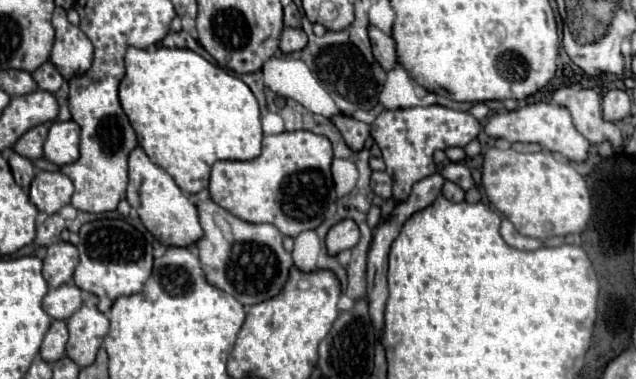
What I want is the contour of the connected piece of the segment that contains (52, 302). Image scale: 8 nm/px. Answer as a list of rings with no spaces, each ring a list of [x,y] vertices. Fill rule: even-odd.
[[[62,284],[44,296],[42,306],[54,320],[68,320],[82,306],[82,290],[76,284]]]

